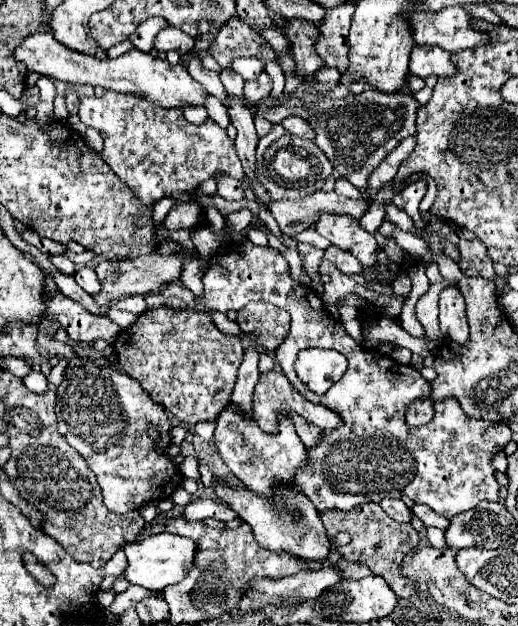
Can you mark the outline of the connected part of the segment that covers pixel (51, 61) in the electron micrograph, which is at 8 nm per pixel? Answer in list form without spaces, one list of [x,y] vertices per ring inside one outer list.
[[[36,34],[28,36],[20,48],[16,48],[16,58],[20,58],[30,72],[38,72],[42,76],[48,76],[52,80],[64,80],[70,84],[90,84],[90,86],[102,86],[106,90],[122,92],[122,94],[134,94],[142,96],[160,108],[186,108],[186,106],[204,106],[204,100],[208,92],[198,84],[188,72],[184,64],[170,64],[168,60],[154,58],[152,54],[140,52],[140,50],[128,50],[120,58],[94,58],[86,56],[82,52],[70,50],[64,44],[60,44],[52,34]]]

